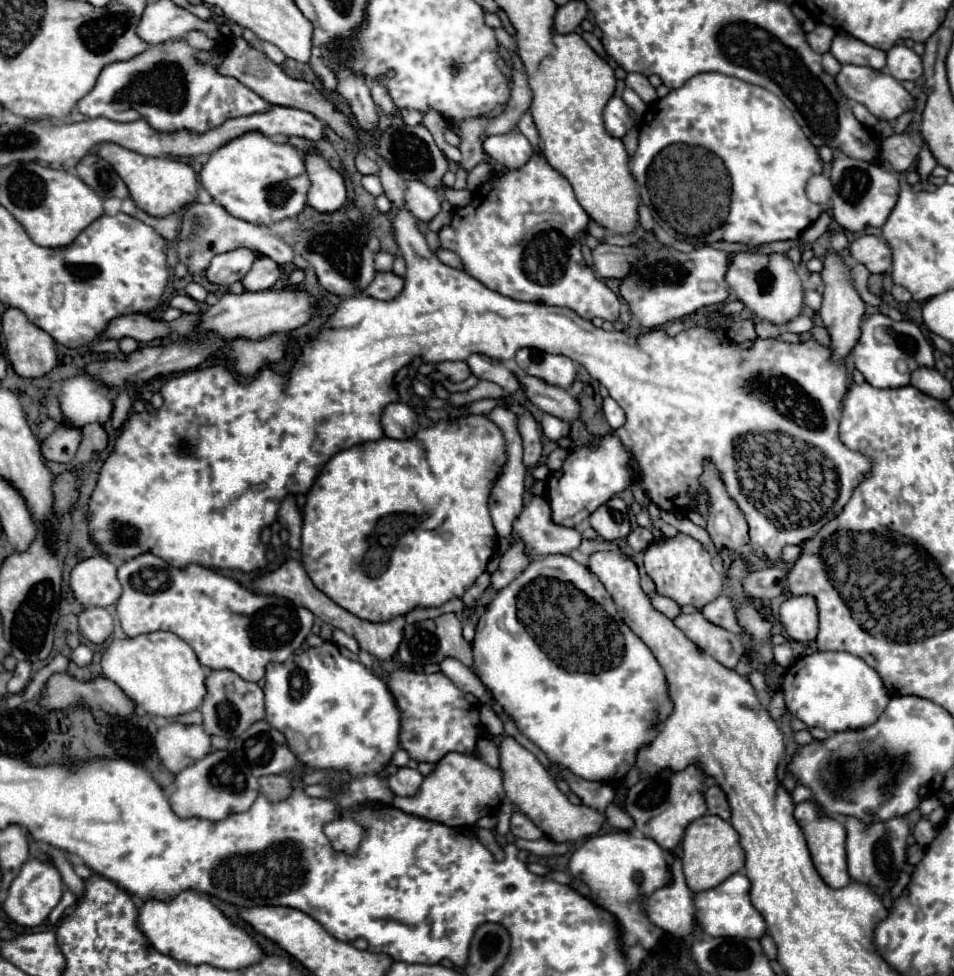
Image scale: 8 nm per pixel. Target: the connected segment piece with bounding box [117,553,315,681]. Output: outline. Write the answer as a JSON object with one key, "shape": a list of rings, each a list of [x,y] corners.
{"shape":[[[143,553],[117,571],[117,577],[123,585],[123,595],[117,601],[117,615],[127,637],[153,633],[153,631],[171,631],[181,637],[197,655],[199,663],[209,669],[229,669],[235,671],[245,681],[259,681],[265,677],[265,667],[269,661],[285,661],[295,651],[301,649],[305,637],[313,627],[313,613],[293,605],[283,597],[255,595],[249,589],[241,587],[237,581],[223,577],[201,565],[187,565],[183,569],[169,565],[165,559]]]}

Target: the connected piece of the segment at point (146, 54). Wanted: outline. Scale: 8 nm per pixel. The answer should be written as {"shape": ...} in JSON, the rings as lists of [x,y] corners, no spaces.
{"shape":[[[169,39],[159,45],[149,45],[143,53],[135,55],[127,61],[115,61],[107,65],[99,77],[95,87],[77,103],[77,109],[87,117],[105,117],[119,123],[133,121],[133,111],[145,119],[155,131],[159,133],[175,133],[175,131],[191,131],[191,133],[205,133],[219,125],[223,125],[229,117],[243,117],[265,113],[271,109],[263,97],[255,95],[249,87],[229,75],[221,75],[217,69],[225,61],[225,55],[219,49],[213,51],[197,51],[193,49],[187,39]]]}

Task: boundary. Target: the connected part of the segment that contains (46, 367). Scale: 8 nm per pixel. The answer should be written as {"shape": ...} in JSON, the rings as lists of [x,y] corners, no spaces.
{"shape":[[[7,309],[1,317],[1,331],[5,337],[5,349],[7,357],[15,369],[17,375],[21,377],[41,377],[49,373],[57,365],[57,353],[55,353],[55,341],[51,335],[47,335],[41,327],[33,325],[23,311],[19,309]]]}

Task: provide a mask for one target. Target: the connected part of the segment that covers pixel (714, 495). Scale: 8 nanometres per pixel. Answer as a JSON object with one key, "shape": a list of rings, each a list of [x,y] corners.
{"shape":[[[707,463],[707,471],[703,473],[703,487],[707,487],[711,495],[707,533],[711,535],[717,549],[725,545],[729,549],[729,555],[733,555],[741,545],[747,543],[747,523],[743,519],[743,513],[735,507],[735,503],[731,503],[711,463]]]}

